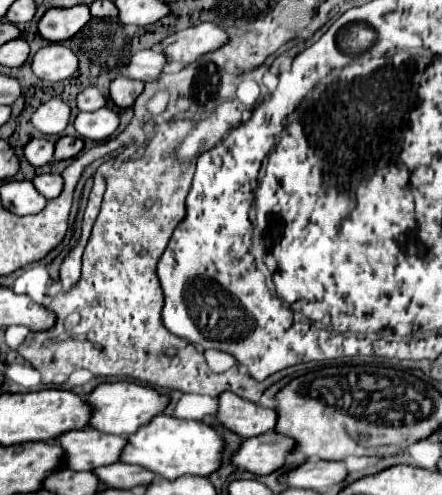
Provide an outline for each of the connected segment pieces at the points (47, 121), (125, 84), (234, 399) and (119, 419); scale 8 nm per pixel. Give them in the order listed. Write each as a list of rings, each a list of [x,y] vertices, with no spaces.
[[[51,99],[37,107],[37,111],[31,115],[33,127],[49,137],[61,135],[69,121],[69,105],[61,99]]]
[[[117,77],[117,79],[111,81],[109,99],[121,109],[129,109],[129,107],[133,107],[133,103],[139,97],[141,91],[143,91],[141,81],[133,81],[133,79],[127,79],[127,77]]]
[[[225,391],[217,397],[219,401],[219,407],[217,407],[217,421],[241,435],[241,437],[253,437],[253,435],[261,435],[261,433],[267,433],[275,427],[275,421],[277,421],[277,413],[273,409],[265,409],[265,407],[259,407],[251,401],[245,401],[241,399],[239,395],[231,393],[231,391]]]
[[[99,383],[87,397],[87,405],[91,407],[91,419],[89,419],[89,427],[97,429],[97,431],[105,431],[105,433],[113,433],[113,435],[131,435],[133,431],[137,431],[141,425],[149,423],[155,415],[159,415],[165,405],[169,403],[169,399],[165,395],[159,395],[153,387],[143,387],[143,385],[135,385],[135,383]]]

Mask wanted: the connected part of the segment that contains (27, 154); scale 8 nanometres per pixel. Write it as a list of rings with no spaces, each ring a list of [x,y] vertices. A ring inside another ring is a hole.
[[[31,139],[23,147],[23,157],[35,167],[41,167],[41,165],[49,163],[53,159],[53,141],[49,141],[49,139]]]

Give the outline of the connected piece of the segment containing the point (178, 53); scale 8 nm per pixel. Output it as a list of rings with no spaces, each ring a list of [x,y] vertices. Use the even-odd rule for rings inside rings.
[[[201,23],[185,31],[173,33],[161,41],[161,51],[173,63],[189,65],[203,53],[209,53],[227,43],[227,35],[213,23]]]

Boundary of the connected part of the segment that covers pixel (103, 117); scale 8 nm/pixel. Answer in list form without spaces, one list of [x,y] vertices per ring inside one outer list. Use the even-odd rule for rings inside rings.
[[[101,107],[93,113],[79,113],[73,125],[81,139],[103,141],[115,133],[115,129],[119,127],[119,117],[111,109]]]

